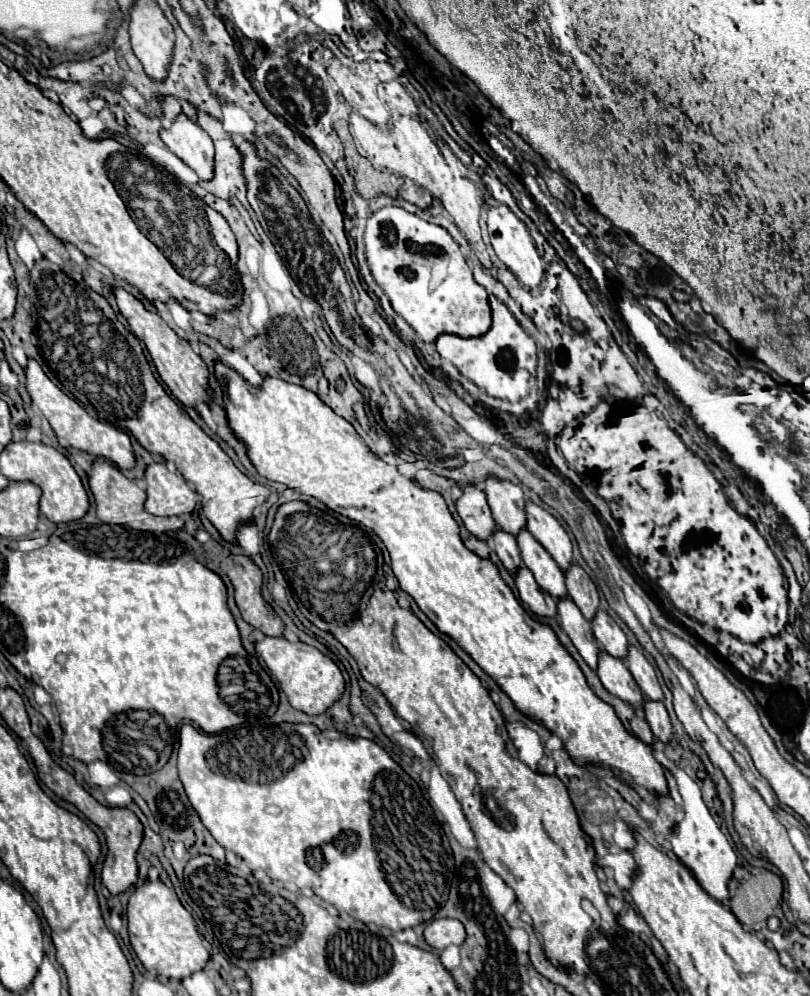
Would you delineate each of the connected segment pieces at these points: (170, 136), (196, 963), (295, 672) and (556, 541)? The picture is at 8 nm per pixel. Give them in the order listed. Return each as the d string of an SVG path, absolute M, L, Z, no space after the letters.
M179 116L171 128L161 130L161 140L165 146L181 158L201 180L213 178L213 158L215 150L207 132L195 126L187 116Z
M147 880L143 886L133 890L127 904L127 930L137 958L151 974L181 980L197 970L203 970L209 960L209 952L201 944L193 916L181 906L177 894L161 880Z
M265 636L261 642L255 642L257 654L265 660L271 674L277 678L281 690L287 694L289 704L301 712L323 712L327 704L339 700L345 690L345 680L337 664L321 654L317 648L303 644L303 642L289 642L285 638L271 638Z
M527 502L527 530L553 556L563 572L573 566L573 546L567 532L549 512L533 502Z

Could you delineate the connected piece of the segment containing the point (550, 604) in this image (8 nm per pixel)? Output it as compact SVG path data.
M519 568L517 576L515 576L515 584L519 590L519 598L529 606L529 610L537 616L543 618L555 618L557 616L557 602L547 596L547 592L543 592L539 588L539 584L535 582L535 578L531 576L531 572L527 572L527 568Z

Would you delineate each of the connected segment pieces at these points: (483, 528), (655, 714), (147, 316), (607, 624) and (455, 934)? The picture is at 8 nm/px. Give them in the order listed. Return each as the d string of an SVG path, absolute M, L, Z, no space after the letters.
M465 486L461 498L457 500L457 512L465 528L479 540L487 542L495 534L495 520L491 516L485 494L475 486Z
M647 700L647 722L649 722L649 726L651 726L651 732L653 732L663 744L669 744L669 742L673 740L671 720L669 720L669 714L667 714L663 702Z
M111 288L113 294L115 294L115 300L117 300L117 306L119 306L119 312L125 316L131 332L145 344L153 364L157 366L157 372L159 376L163 378L163 382L169 386L169 390L173 392L173 396L185 404L185 406L193 406L195 400L199 402L205 402L207 396L209 396L209 382L207 382L207 376L209 376L209 370L207 370L207 364L199 358L199 354L193 352L193 348L181 338L175 334L173 328L169 328L159 314L147 310L143 306L141 300L137 300L133 294L129 294L127 290L123 288Z
M599 610L597 616L595 616L595 620L591 624L593 624L593 632L595 632L595 638L599 640L601 648L607 654L611 654L613 658L625 660L627 658L629 642L627 642L625 632L617 626L617 622L607 612Z
M439 918L439 920L431 920L425 924L423 938L431 948L443 950L449 944L457 944L457 946L463 944L465 928L463 928L463 924L459 924L459 920Z

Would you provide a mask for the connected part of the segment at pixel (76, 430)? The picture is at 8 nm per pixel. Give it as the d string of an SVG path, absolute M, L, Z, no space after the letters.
M29 358L27 366L25 366L25 376L27 376L27 392L31 396L31 402L45 414L45 418L49 420L55 436L59 440L65 440L69 446L77 448L77 450L85 450L95 458L105 458L109 462L115 462L121 470L133 468L135 466L135 456L133 456L133 448L131 448L131 440L129 436L109 424L101 424L97 418L91 418L73 398L69 398L67 394L63 394L43 372L43 368Z

